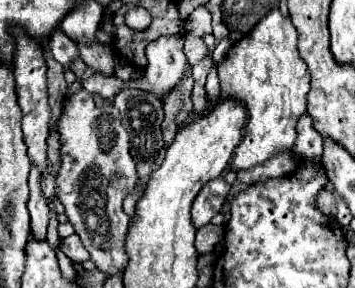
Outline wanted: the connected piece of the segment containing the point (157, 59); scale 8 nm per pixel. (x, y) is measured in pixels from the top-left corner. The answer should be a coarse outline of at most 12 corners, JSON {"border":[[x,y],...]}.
{"border":[[164,36],[146,48],[144,76],[128,86],[164,100],[182,82],[184,40]]}

